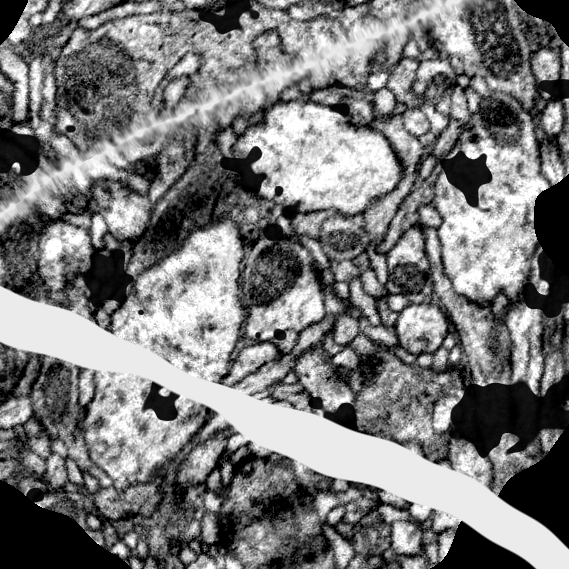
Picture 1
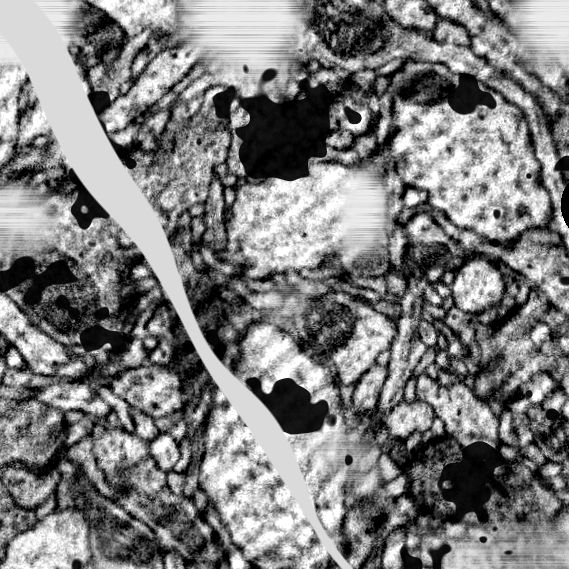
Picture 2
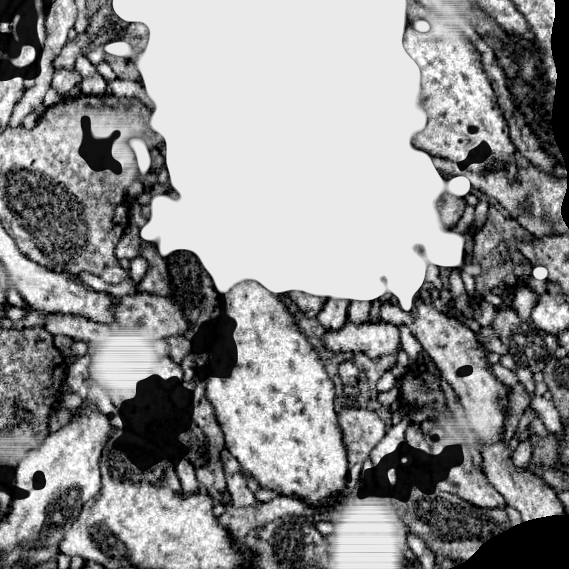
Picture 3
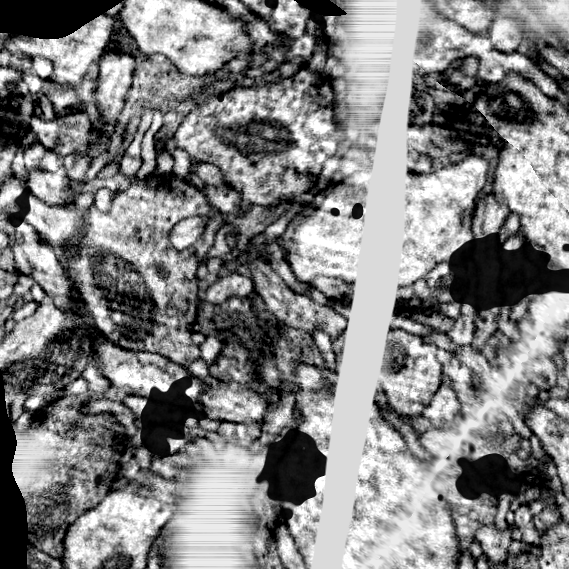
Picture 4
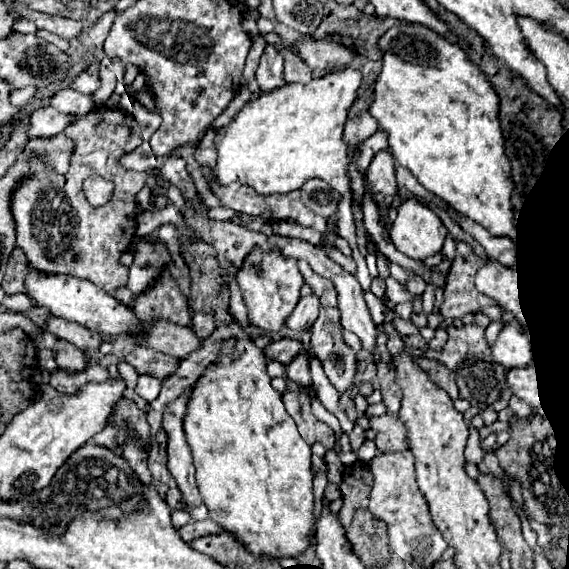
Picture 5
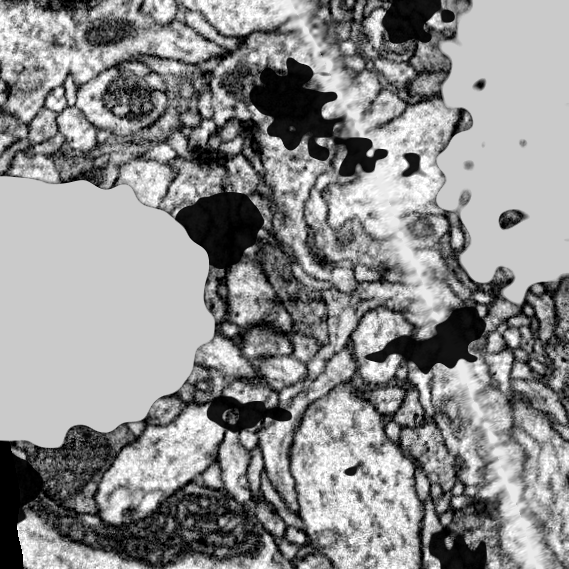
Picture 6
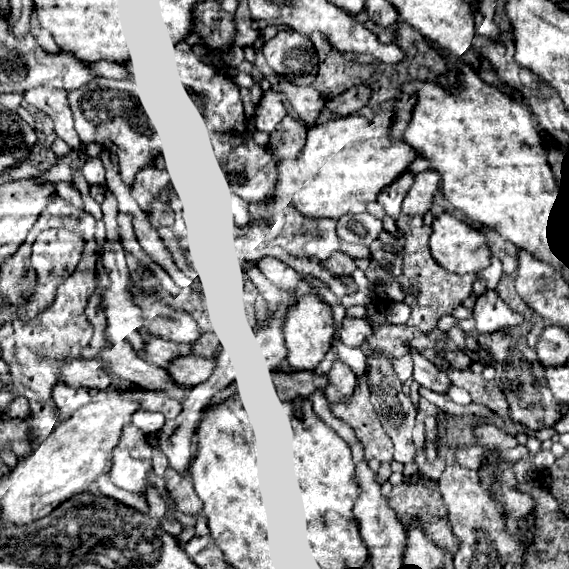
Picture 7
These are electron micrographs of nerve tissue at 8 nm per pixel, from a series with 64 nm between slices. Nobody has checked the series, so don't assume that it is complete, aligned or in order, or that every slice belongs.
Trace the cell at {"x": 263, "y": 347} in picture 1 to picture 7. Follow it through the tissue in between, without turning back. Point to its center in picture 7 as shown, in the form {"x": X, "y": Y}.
{"x": 355, "y": 331}

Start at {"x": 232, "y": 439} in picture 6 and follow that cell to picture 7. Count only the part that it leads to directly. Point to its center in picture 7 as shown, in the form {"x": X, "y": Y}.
{"x": 131, "y": 459}

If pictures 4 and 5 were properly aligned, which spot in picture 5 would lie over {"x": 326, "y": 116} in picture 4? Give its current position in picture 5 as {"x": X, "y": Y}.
{"x": 241, "y": 24}

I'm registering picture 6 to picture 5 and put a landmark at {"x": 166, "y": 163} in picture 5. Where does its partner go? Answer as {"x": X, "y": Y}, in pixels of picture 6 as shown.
{"x": 273, "y": 215}

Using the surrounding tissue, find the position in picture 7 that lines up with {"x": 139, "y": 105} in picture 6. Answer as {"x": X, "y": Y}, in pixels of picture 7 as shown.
{"x": 1, "y": 131}

